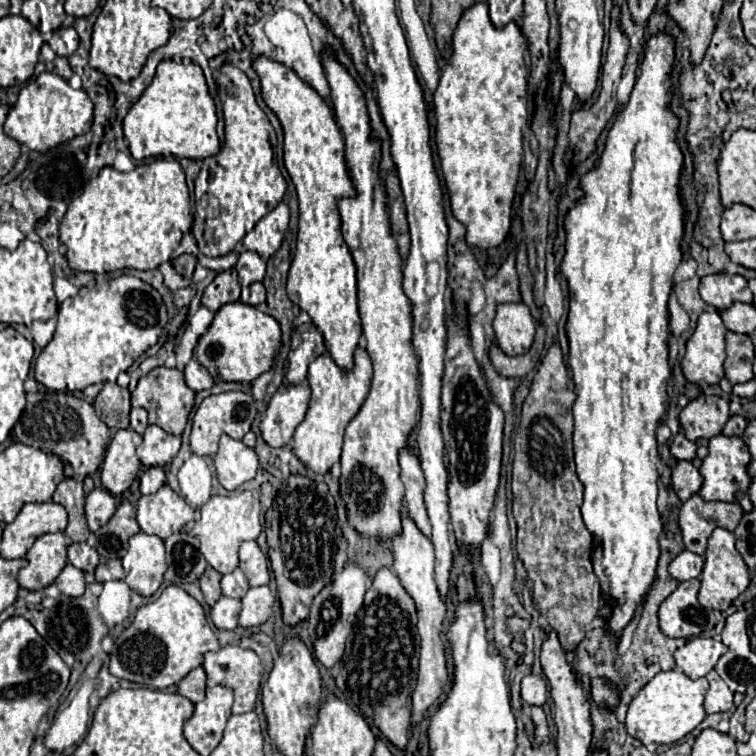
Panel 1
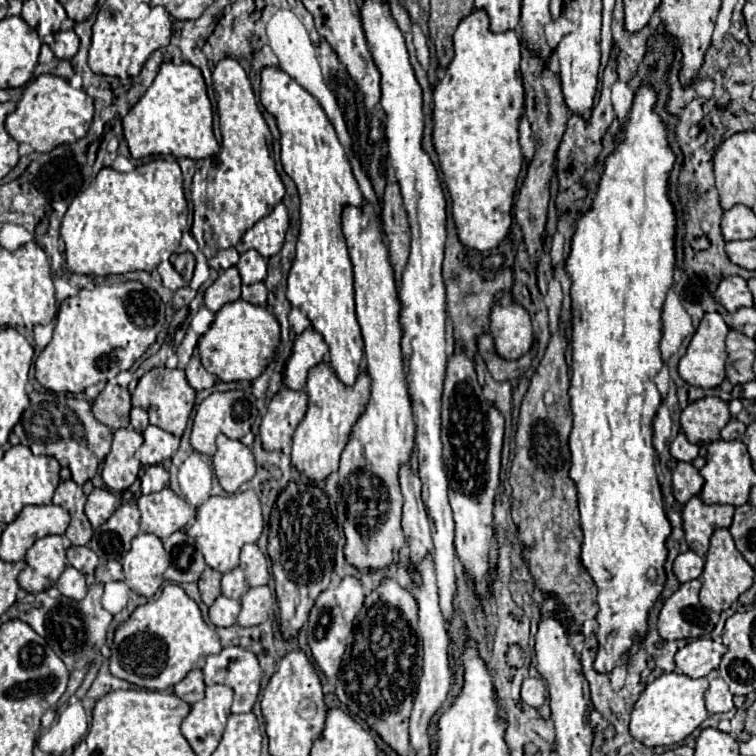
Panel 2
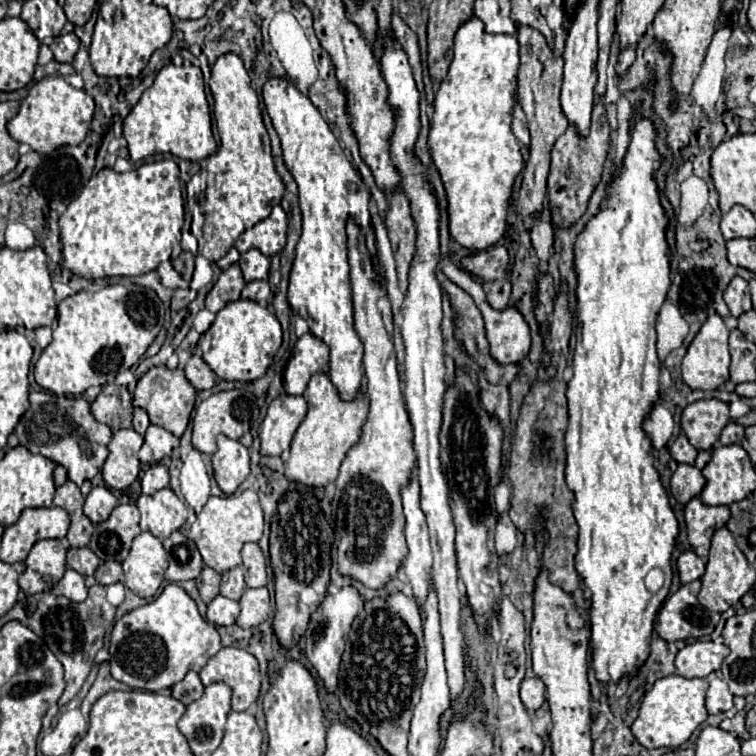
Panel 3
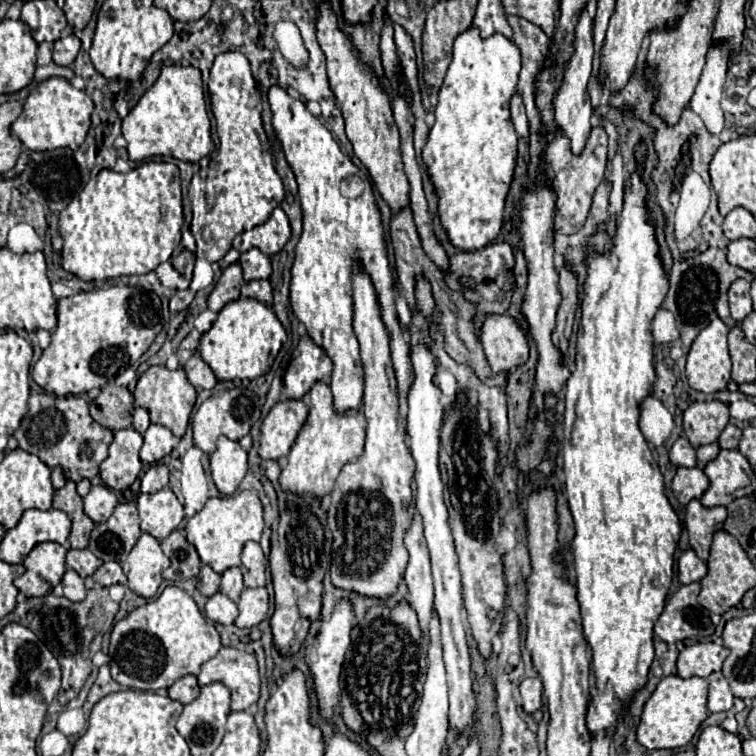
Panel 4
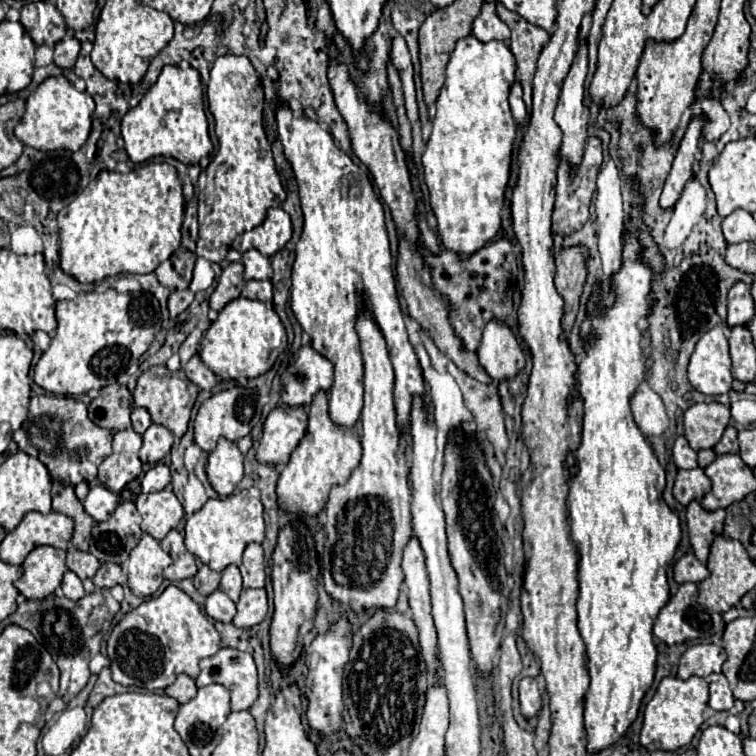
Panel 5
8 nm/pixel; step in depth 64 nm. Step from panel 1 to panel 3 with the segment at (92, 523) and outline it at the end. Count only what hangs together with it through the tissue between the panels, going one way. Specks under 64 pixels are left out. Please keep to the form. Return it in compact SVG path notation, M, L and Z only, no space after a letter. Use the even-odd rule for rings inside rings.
M96 486L86 496L84 514L92 520L92 524L100 524L112 514L116 506L118 506L118 498L106 486Z

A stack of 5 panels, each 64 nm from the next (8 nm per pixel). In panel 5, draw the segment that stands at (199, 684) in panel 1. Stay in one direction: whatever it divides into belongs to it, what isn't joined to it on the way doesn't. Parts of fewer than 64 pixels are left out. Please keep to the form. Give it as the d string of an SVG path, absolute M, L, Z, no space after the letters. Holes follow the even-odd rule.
M182 674L182 676L176 678L176 682L172 686L166 688L166 694L172 696L172 698L176 698L180 704L186 704L186 702L190 702L196 696L196 690L198 688L196 688L194 678Z

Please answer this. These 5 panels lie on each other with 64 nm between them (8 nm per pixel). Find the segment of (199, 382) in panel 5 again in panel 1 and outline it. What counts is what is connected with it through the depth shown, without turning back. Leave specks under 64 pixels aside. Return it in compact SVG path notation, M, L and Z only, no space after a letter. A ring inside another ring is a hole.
M192 358L192 360L186 364L186 368L184 368L184 380L186 380L186 384L188 384L192 390L196 390L196 392L200 392L200 390L210 390L212 384L214 384L214 380L212 380L212 376L208 374L208 370L202 368L202 364L198 364L196 358Z

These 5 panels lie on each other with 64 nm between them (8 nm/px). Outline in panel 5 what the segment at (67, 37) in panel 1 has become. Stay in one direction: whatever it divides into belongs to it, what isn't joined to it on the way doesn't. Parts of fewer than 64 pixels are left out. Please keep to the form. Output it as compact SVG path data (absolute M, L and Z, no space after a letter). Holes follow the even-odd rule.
M62 38L54 46L54 64L60 68L72 68L80 52L80 42L76 38Z

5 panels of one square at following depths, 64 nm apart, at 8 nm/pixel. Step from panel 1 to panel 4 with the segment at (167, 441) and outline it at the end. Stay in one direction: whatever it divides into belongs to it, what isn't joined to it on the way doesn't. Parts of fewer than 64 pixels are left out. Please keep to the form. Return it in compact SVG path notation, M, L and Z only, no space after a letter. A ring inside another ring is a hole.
M150 424L150 428L144 434L144 446L140 450L140 460L144 464L156 464L164 456L172 452L172 448L178 446L178 438L164 426Z

